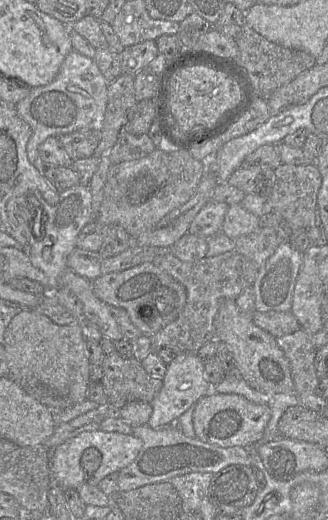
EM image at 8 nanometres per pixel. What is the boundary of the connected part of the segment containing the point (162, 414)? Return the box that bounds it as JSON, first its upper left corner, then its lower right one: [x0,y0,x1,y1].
[147,353,213,429]

